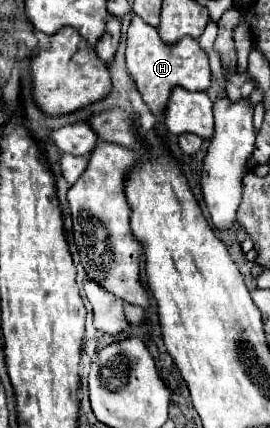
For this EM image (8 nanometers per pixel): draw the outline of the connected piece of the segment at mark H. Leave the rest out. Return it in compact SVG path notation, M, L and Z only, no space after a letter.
M133 16L131 26L127 32L127 72L135 82L143 102L151 108L155 116L165 112L169 102L171 90L181 86L185 90L199 90L205 92L211 86L211 70L207 54L201 50L199 42L193 38L183 38L177 46L169 46L159 38L157 28L149 26L143 18Z

